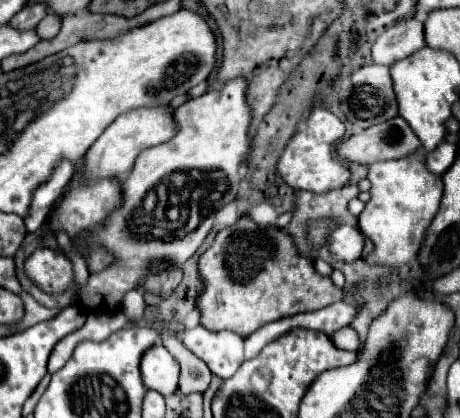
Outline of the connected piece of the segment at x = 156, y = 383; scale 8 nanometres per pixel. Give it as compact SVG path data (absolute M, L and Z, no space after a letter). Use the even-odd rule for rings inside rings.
M154 345L144 353L140 369L146 389L154 389L164 397L178 393L180 365L162 345Z

